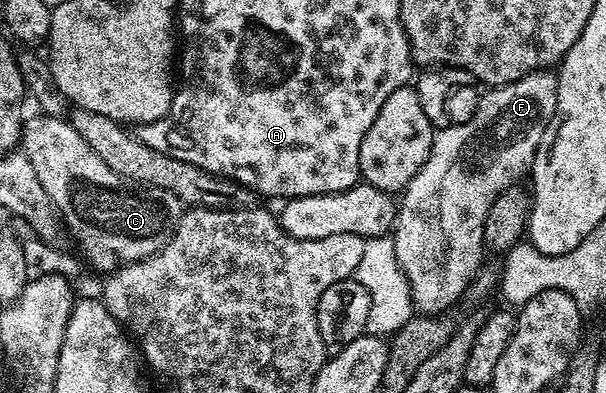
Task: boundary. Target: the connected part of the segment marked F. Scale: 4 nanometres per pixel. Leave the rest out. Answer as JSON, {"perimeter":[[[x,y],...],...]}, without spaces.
{"perimeter":[[[550,69],[533,71],[503,87],[491,87],[485,93],[487,95],[479,101],[478,108],[471,113],[470,119],[464,120],[463,123],[458,123],[458,121],[451,122],[449,127],[441,128],[441,130],[435,134],[434,144],[430,150],[429,157],[416,173],[416,177],[412,177],[412,181],[400,195],[400,206],[396,211],[396,226],[392,231],[394,248],[396,249],[396,261],[400,265],[404,277],[408,281],[410,292],[414,298],[415,308],[417,308],[419,312],[427,315],[449,312],[449,307],[452,306],[457,299],[461,300],[463,296],[465,296],[470,282],[483,266],[484,260],[482,260],[482,251],[484,252],[484,248],[486,247],[486,242],[484,241],[484,221],[488,221],[488,209],[492,209],[492,201],[496,201],[496,197],[500,197],[500,193],[504,193],[510,187],[515,186],[515,184],[519,182],[518,178],[520,178],[521,175],[523,178],[523,176],[529,172],[531,165],[534,164],[534,154],[540,145],[540,137],[544,137],[544,129],[548,125],[548,121],[552,121],[552,117],[556,113],[558,77],[557,74]]]}

